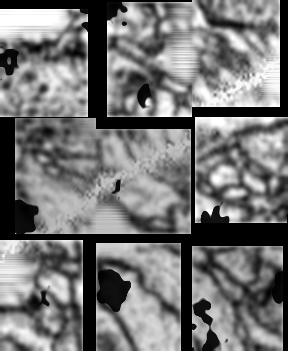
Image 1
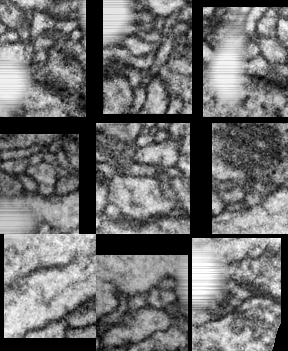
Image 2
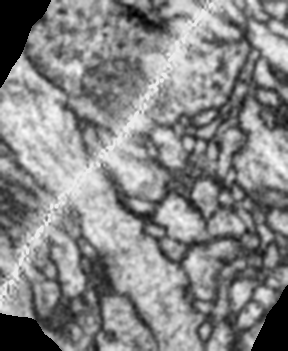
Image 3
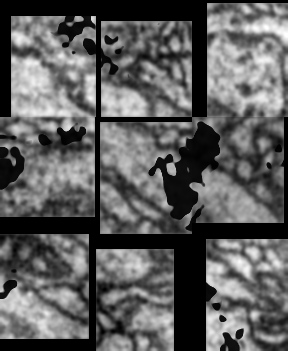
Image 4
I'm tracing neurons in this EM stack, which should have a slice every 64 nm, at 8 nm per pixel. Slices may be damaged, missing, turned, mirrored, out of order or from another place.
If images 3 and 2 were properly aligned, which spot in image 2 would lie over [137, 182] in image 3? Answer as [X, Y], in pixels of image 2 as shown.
[143, 205]

